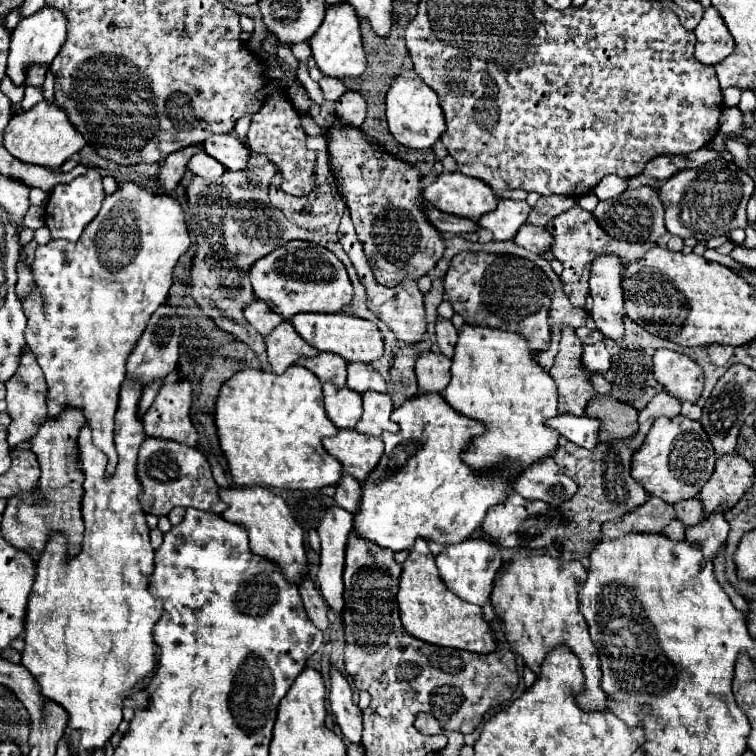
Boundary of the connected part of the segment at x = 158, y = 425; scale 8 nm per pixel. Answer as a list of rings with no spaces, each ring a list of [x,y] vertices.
[[[188,379],[166,383],[142,417],[146,435],[196,445],[198,431],[190,419],[190,407],[192,383]]]

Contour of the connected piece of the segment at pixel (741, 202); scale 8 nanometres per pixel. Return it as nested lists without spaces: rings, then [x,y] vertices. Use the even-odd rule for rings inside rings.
[[[716,159],[716,169],[684,169],[672,175],[660,187],[660,197],[666,207],[666,229],[682,239],[696,237],[708,241],[720,235],[728,235],[738,227],[746,227],[746,205],[754,191],[752,177],[736,163]]]

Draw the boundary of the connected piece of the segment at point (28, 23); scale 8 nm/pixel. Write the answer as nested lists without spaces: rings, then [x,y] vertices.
[[[44,5],[38,13],[20,19],[20,23],[14,27],[12,31],[12,39],[10,39],[10,55],[8,55],[8,71],[6,75],[16,83],[22,85],[26,79],[26,69],[36,65],[36,63],[52,63],[52,59],[56,57],[56,53],[60,51],[60,47],[64,45],[66,39],[66,27],[68,27],[68,19],[64,17],[62,11],[58,11],[56,7]]]

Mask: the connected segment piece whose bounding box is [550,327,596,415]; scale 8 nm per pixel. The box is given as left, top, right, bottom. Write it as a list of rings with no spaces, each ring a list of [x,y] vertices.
[[[564,327],[560,339],[560,351],[550,369],[558,385],[558,411],[584,415],[584,409],[592,397],[596,397],[594,385],[590,381],[592,373],[582,365],[582,343],[572,327]]]

